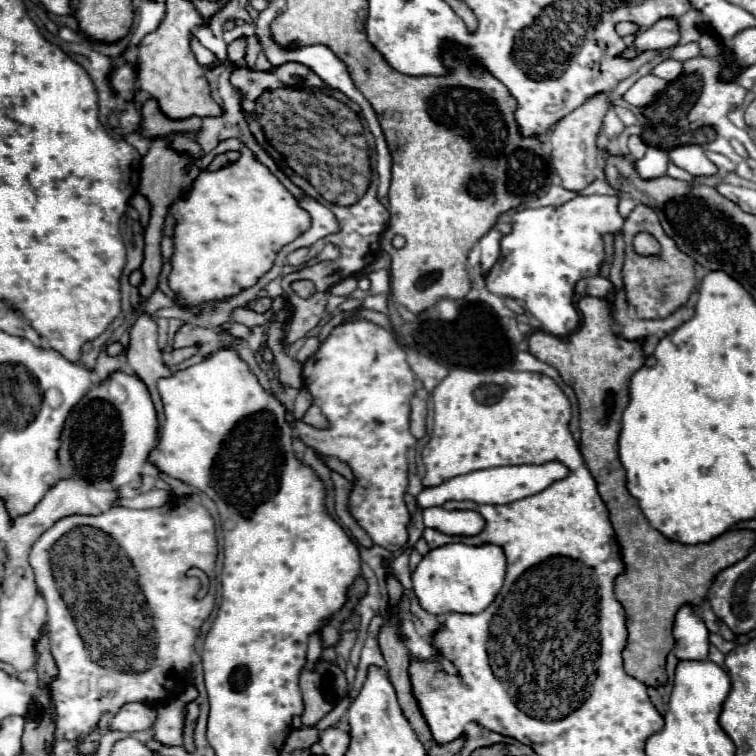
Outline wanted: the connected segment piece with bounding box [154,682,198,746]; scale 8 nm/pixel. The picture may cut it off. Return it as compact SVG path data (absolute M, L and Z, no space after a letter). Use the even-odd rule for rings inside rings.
M188 682L182 694L174 696L172 700L160 704L156 708L158 718L154 722L154 738L166 746L170 744L182 744L182 730L184 730L184 718L186 718L186 704L194 702L198 698L198 690L194 682Z

